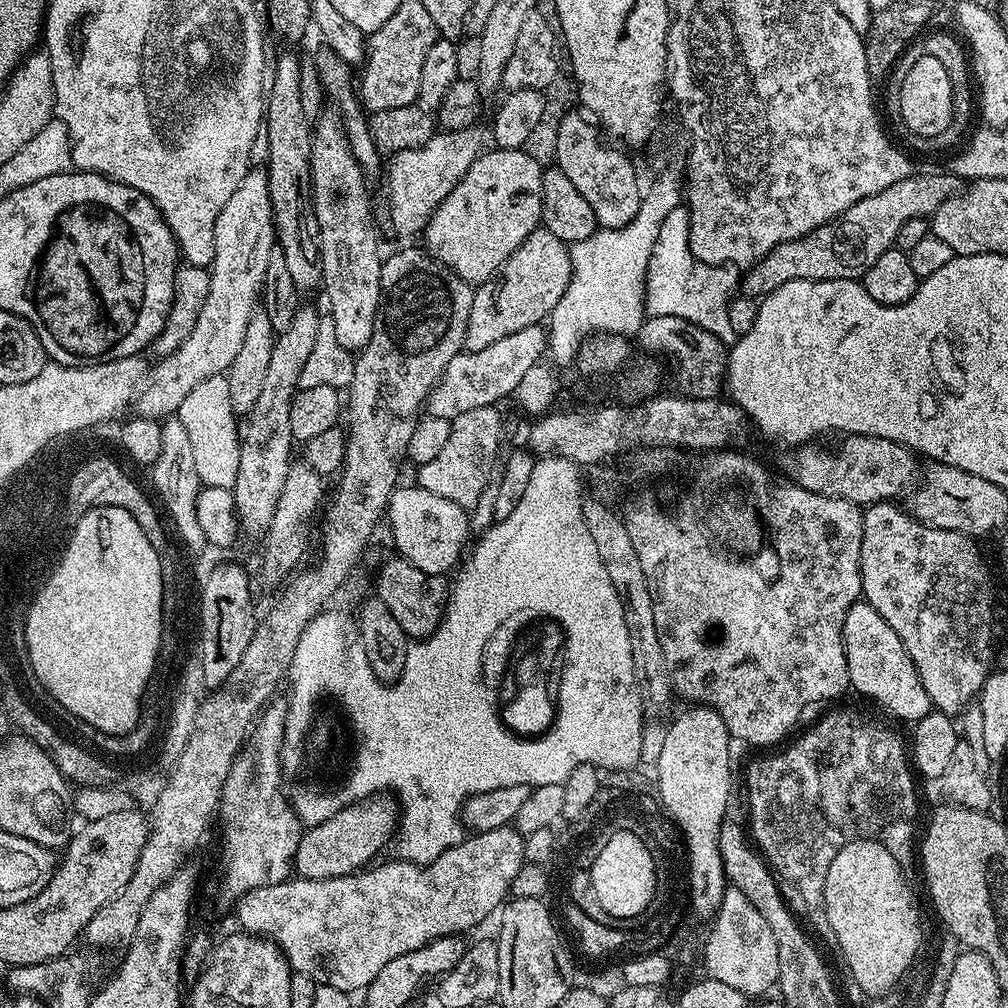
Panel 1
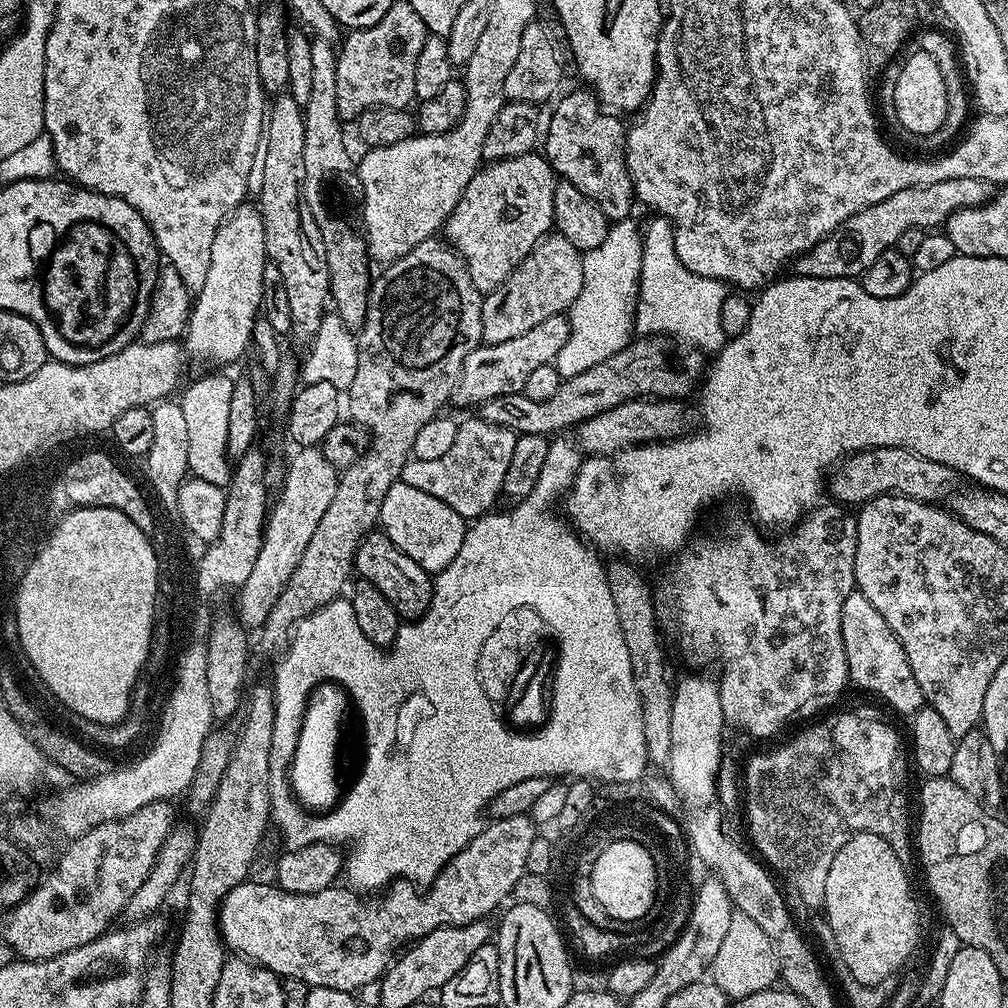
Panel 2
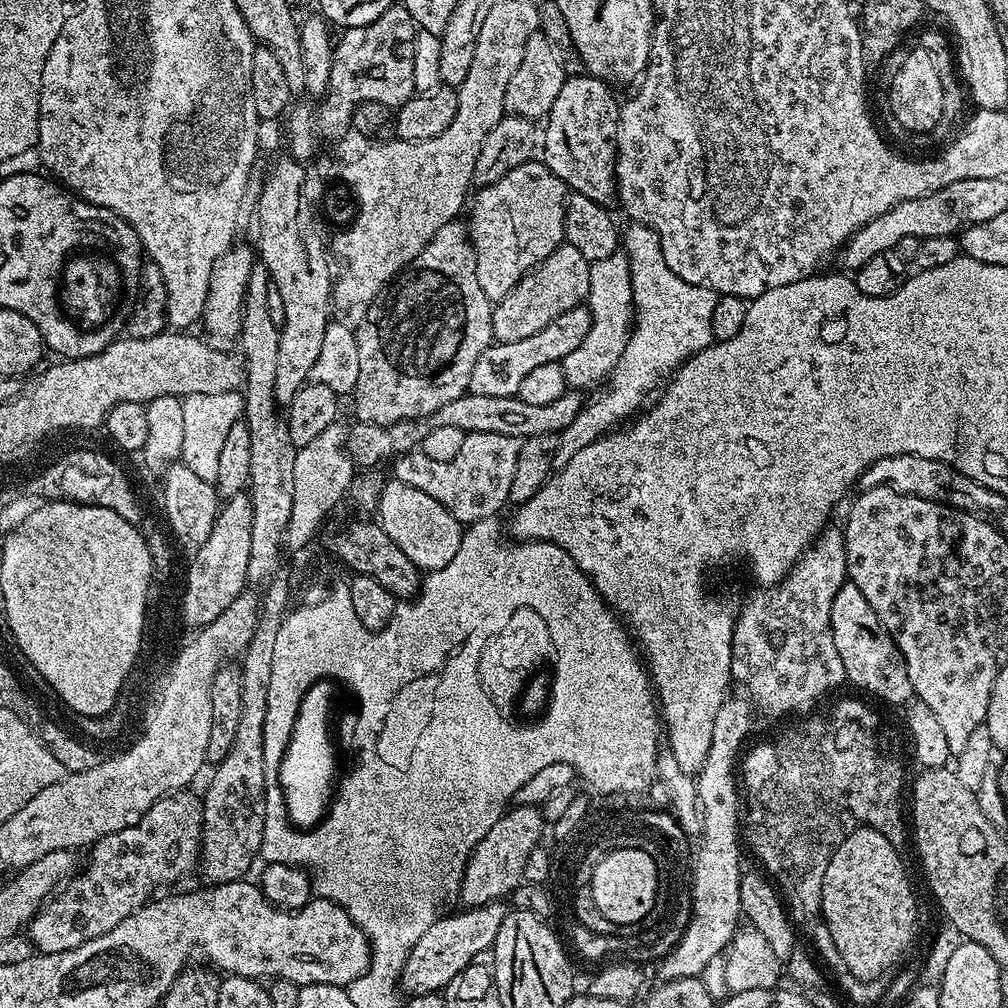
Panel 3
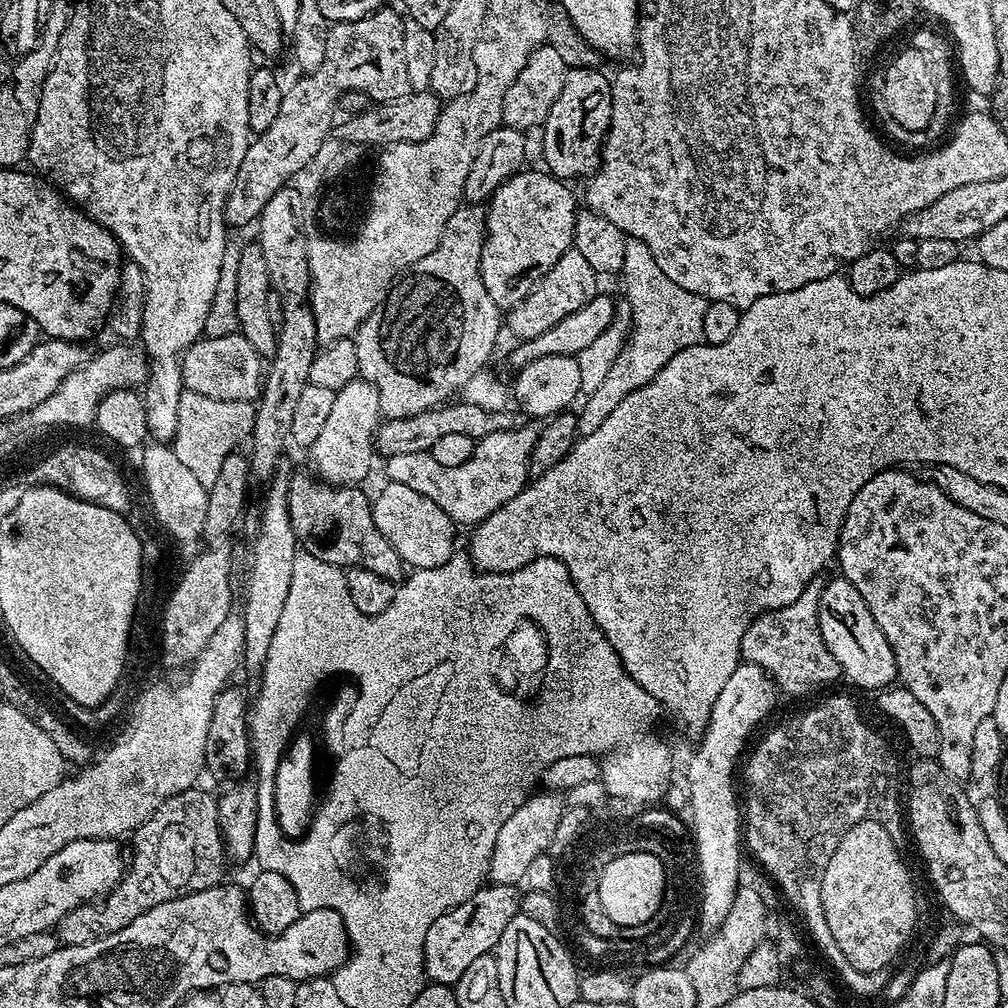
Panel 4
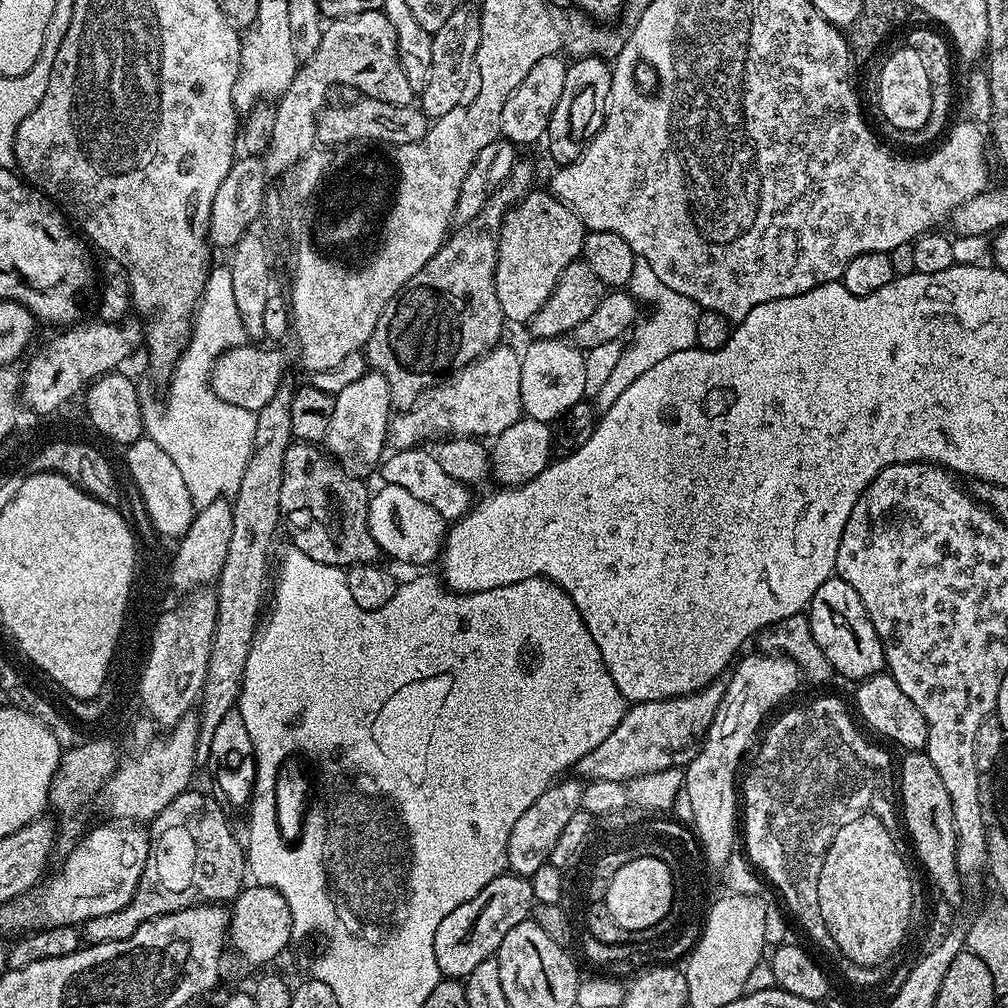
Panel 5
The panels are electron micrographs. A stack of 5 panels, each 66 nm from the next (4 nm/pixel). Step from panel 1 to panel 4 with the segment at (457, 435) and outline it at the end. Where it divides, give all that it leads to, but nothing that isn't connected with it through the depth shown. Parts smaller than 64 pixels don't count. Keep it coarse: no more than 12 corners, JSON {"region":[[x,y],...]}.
{"region":[[537,429],[486,434],[462,466],[394,454],[391,483],[475,526],[528,487]]}

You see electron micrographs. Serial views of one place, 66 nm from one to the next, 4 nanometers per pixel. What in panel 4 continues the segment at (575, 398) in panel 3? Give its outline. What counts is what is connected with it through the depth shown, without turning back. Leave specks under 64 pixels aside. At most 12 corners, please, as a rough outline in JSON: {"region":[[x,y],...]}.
{"region":[[449,402],[422,414],[385,419],[374,448],[381,457],[431,452],[445,434],[525,427],[519,410],[488,412]]}

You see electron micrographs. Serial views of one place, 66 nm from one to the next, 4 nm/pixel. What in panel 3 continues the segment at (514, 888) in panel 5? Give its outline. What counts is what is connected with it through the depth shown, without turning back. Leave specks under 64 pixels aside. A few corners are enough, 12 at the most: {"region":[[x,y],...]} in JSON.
{"region":[[491,900],[441,915],[400,975],[409,997],[439,993],[491,949],[509,911]]}

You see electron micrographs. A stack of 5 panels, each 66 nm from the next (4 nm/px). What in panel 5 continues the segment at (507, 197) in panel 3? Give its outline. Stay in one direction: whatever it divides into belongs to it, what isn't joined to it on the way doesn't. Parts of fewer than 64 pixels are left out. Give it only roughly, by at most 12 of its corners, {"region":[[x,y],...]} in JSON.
{"region":[[551,191],[509,208],[496,255],[505,321],[527,325],[586,229]]}

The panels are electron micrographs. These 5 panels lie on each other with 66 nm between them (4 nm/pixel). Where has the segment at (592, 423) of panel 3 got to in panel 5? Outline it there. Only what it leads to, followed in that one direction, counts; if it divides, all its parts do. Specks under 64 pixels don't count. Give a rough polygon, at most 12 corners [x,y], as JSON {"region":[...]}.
{"region":[[636,259],[626,291],[649,308],[631,329],[600,410],[650,366],[695,348],[700,305]]}

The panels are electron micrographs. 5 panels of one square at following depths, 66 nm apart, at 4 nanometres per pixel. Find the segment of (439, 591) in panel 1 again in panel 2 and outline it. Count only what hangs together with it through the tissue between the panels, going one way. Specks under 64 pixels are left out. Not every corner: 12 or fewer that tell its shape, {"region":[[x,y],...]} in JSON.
{"region":[[373,530],[356,551],[359,579],[401,621],[433,604],[433,577]]}

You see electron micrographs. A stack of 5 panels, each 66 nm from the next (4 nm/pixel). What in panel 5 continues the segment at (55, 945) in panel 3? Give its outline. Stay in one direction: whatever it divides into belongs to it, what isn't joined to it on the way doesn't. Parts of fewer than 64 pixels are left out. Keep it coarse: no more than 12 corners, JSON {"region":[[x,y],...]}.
{"region":[[178,794],[150,824],[125,908],[88,944],[198,904],[235,901],[246,852],[215,795]]}

